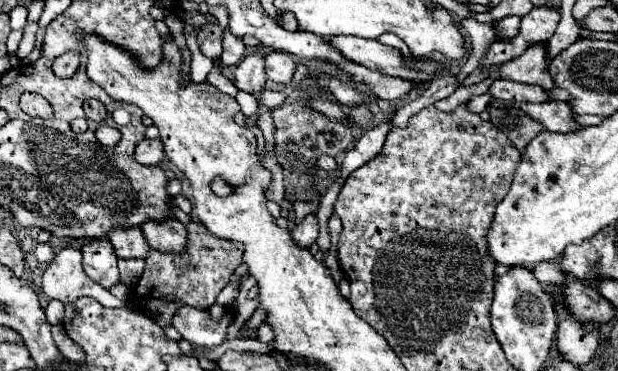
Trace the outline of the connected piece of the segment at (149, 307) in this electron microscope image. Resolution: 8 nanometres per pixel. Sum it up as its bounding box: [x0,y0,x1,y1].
[130,216,244,328]

